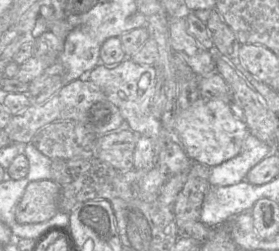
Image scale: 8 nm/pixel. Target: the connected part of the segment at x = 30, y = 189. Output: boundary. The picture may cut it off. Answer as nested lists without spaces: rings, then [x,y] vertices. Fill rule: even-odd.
[[[52,179],[29,183],[16,206],[16,222],[31,224],[51,219],[60,211],[60,198],[61,187]]]

